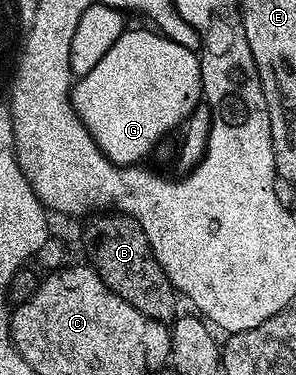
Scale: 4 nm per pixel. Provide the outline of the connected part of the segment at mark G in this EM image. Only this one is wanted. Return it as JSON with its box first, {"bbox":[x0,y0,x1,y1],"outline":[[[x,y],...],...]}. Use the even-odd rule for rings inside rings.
{"bbox":[70,29,204,166],"outline":[[[125,29],[110,50],[91,68],[77,77],[70,91],[70,105],[90,132],[94,144],[116,166],[137,165],[175,126],[183,127],[200,105],[204,96],[204,81],[200,55],[195,50],[175,43],[164,33],[150,30]]]}

